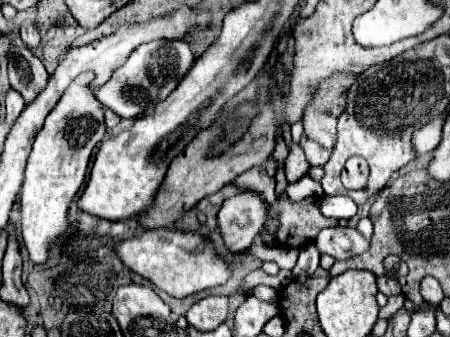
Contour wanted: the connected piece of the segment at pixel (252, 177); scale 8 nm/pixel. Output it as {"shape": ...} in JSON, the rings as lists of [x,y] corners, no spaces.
{"shape":[[[252,167],[248,173],[234,179],[234,185],[252,189],[252,191],[260,193],[262,197],[266,197],[266,201],[270,201],[270,203],[276,197],[276,177],[268,175],[264,167]]]}

